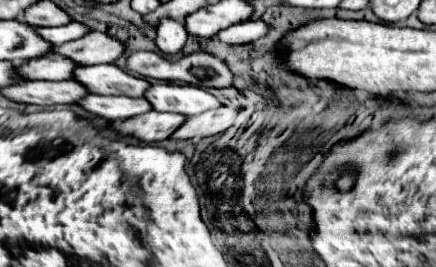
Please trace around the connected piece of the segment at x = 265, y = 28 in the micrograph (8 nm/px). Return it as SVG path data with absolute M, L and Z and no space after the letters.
M257 19L257 21L247 21L247 23L237 23L237 25L231 25L223 31L219 31L215 37L219 41L225 41L225 43L251 43L251 41L257 41L261 37L265 37L269 33L271 25L267 25L263 19Z

